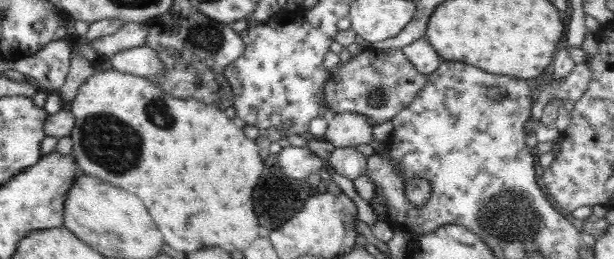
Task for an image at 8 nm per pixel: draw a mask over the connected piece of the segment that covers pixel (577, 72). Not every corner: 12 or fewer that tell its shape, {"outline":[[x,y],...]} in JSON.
{"outline":[[576,64],[565,79],[545,84],[529,120],[539,122],[553,98],[581,99],[591,81],[591,66]]}

